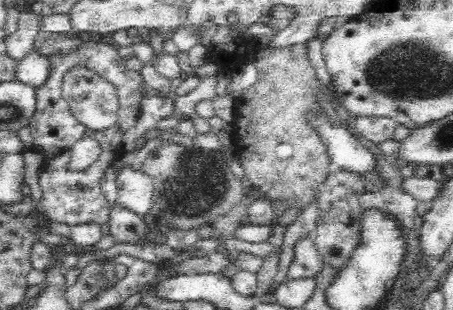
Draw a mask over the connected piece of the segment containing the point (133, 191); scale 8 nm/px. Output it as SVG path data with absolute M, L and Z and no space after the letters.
M124 166L116 179L117 203L135 215L146 216L151 211L154 202L153 183L151 177L143 173L139 166Z

